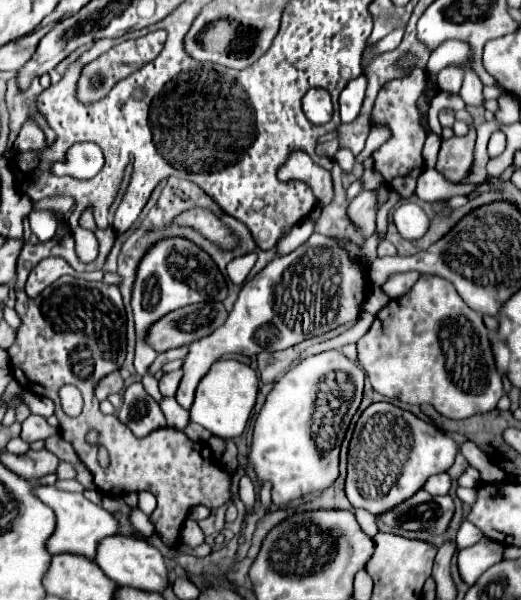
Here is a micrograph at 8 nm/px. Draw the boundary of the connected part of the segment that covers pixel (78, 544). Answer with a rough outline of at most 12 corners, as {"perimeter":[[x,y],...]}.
{"perimeter":[[56,486],[32,494],[56,514],[50,554],[94,560],[100,538],[118,532],[108,510]]}

